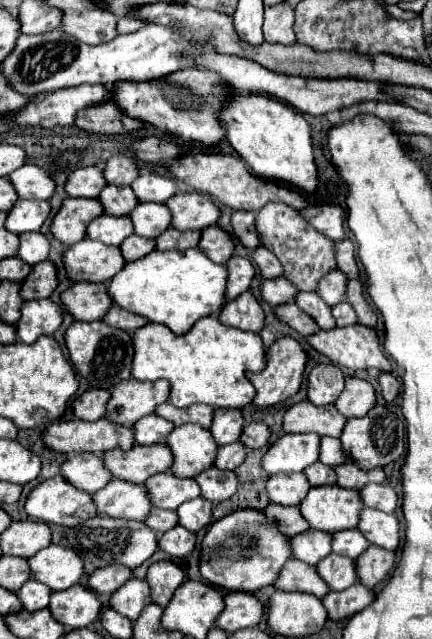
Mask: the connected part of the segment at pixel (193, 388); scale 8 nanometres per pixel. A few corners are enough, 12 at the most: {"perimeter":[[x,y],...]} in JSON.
{"perimeter":[[202,318],[134,332],[132,376],[176,408],[244,408],[266,366],[254,332]]}

